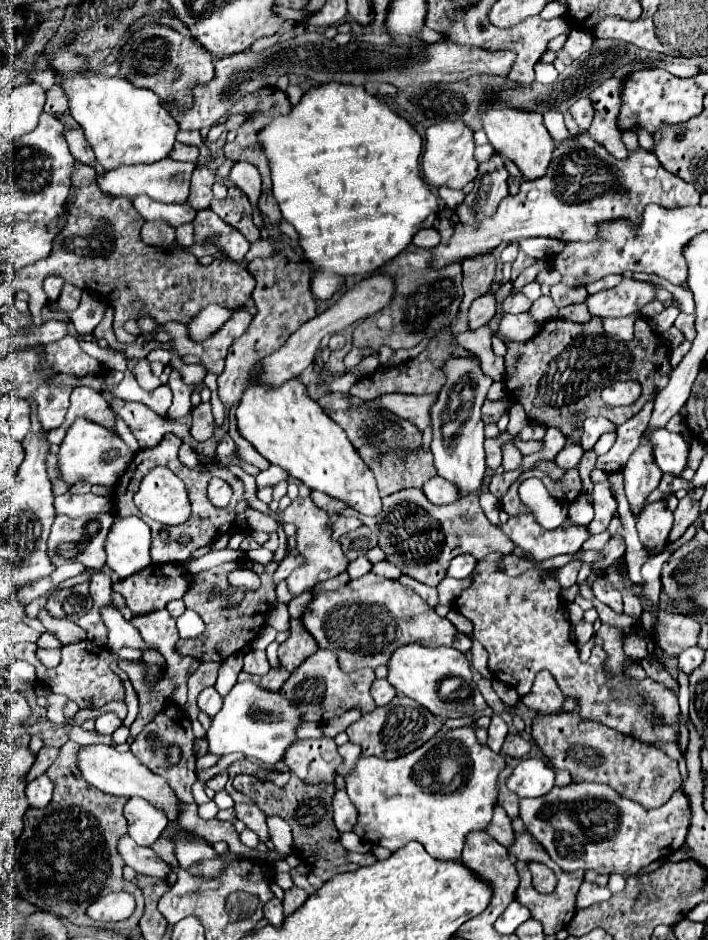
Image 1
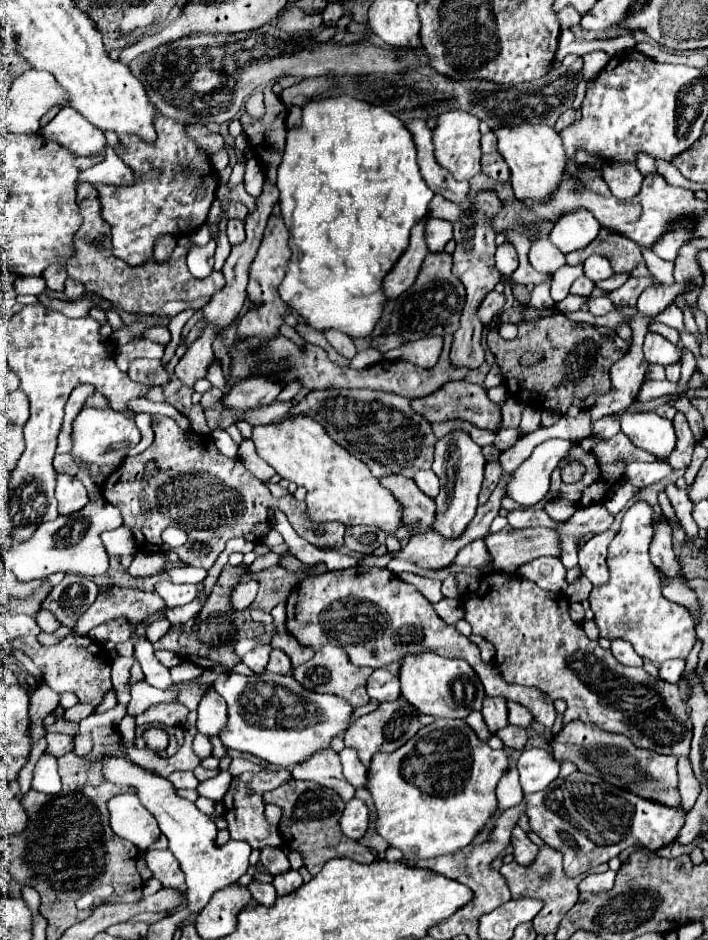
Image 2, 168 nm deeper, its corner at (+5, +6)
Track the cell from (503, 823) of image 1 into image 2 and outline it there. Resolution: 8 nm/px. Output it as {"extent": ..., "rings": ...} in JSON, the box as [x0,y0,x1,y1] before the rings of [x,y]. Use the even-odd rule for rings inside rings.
{"extent":[511,826,539,866],"rings":[[[519,826],[513,830],[511,842],[513,842],[513,848],[515,848],[513,856],[515,856],[515,862],[517,862],[517,864],[529,866],[529,864],[535,862],[533,858],[537,858],[537,850],[539,850],[539,848],[529,840],[529,836],[527,836]]]}

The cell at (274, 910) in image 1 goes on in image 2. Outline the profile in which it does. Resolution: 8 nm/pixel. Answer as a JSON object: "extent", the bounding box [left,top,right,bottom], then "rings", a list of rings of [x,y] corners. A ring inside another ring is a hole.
{"extent":[247,880,277,906],"rings":[[[251,880],[251,884],[247,886],[251,896],[259,902],[259,904],[265,904],[265,906],[271,906],[277,898],[275,890],[273,890],[273,884],[263,884],[259,880]]]}

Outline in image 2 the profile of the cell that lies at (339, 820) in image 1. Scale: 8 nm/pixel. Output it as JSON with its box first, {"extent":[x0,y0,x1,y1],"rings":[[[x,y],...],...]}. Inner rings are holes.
{"extent":[339,798,369,840],"rings":[[[359,798],[349,800],[339,824],[347,838],[353,838],[353,840],[363,838],[369,828],[369,808],[365,806],[365,802],[361,802]]]}

